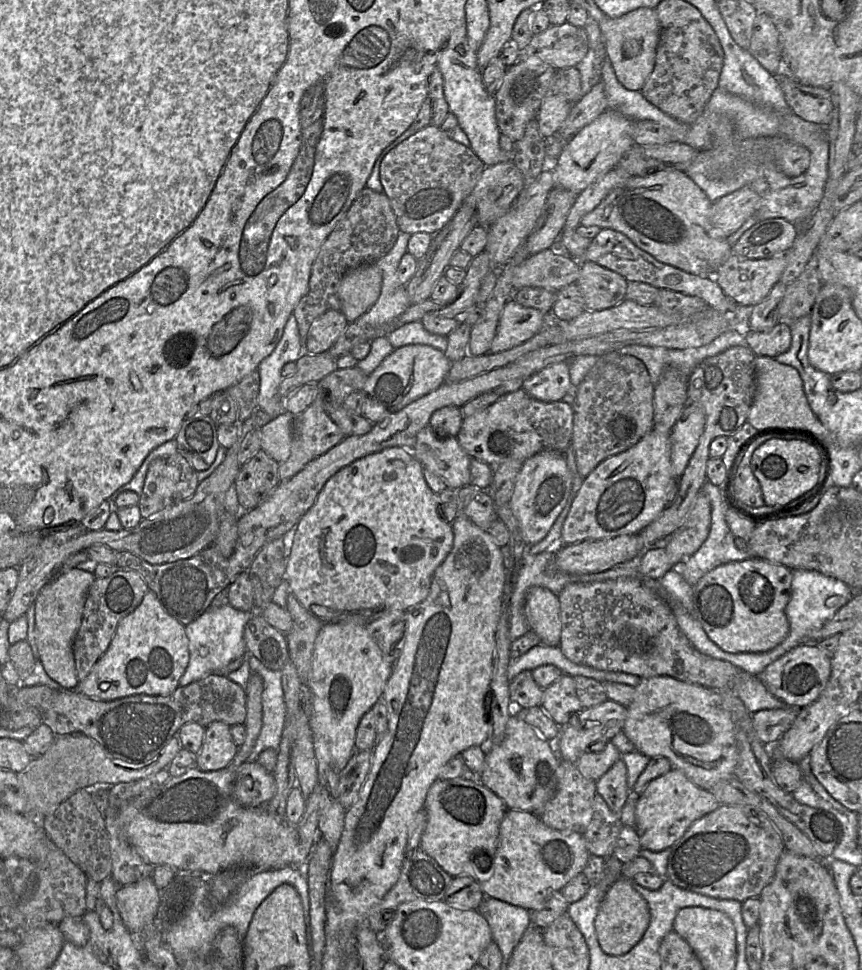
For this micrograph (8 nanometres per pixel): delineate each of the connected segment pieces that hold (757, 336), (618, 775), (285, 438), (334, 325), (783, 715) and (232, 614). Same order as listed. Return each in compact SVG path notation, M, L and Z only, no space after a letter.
M778 323L767 332L743 331L747 346L756 356L775 358L791 346L791 330L786 324Z
M622 758L596 782L596 791L605 800L609 809L619 815L630 797L627 768Z
M286 412L260 429L261 449L277 463L285 462L290 456L294 421L295 416Z
M326 311L313 321L308 332L305 352L311 355L328 352L348 324L341 311Z
M784 707L759 710L752 714L753 728L759 740L768 748L775 745L794 723L799 709Z
M225 603L219 607L209 607L196 620L186 625L190 658L179 686L184 687L212 674L221 674L232 661L244 656L247 652L244 629L251 616L252 612L242 611Z

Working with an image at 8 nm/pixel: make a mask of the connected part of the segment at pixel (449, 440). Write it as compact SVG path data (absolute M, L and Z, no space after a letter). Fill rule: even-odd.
M426 426L417 434L412 453L422 467L441 477L447 487L458 490L470 484L471 457L456 437L438 437Z

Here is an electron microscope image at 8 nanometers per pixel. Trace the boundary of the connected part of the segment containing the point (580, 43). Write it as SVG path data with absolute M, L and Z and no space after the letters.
M568 22L550 25L542 33L533 35L528 46L520 51L521 58L538 58L556 70L576 65L589 50L584 27L576 27Z

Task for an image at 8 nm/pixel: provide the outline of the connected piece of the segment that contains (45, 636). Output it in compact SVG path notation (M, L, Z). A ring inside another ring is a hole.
M72 568L59 573L39 592L35 602L35 630L39 658L48 676L61 688L74 690L78 683L73 643L82 622L84 604L95 575Z

